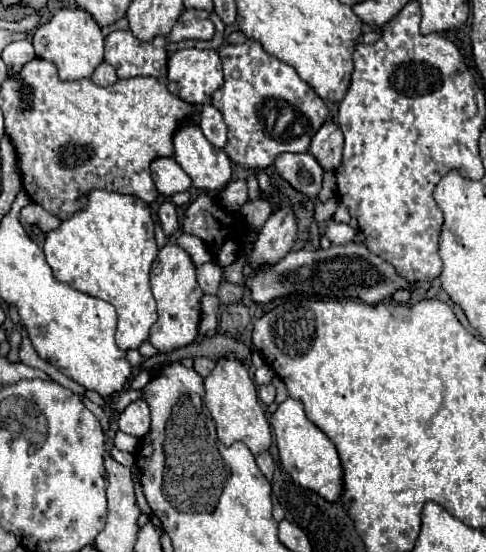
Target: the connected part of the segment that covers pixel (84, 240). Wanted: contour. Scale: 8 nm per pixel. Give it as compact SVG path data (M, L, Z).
M91 190L85 210L75 212L59 228L45 234L43 252L57 280L115 306L119 316L117 344L121 350L139 348L147 340L149 328L157 322L156 301L149 286L149 270L157 256L157 244L149 206L141 198Z

